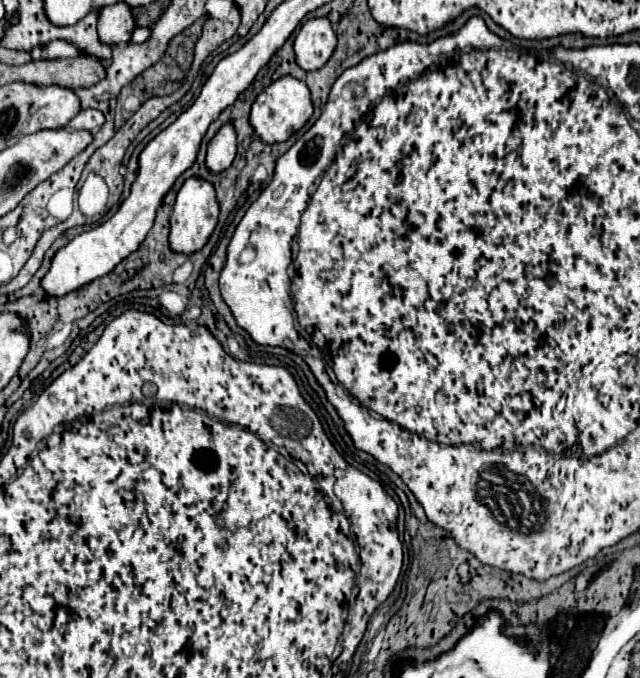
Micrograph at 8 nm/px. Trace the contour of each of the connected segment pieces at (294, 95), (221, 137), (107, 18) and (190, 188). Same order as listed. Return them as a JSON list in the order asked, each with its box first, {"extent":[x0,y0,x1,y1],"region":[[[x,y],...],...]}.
[{"extent":[251,76,313,144],"region":[[[283,76],[273,84],[269,84],[253,102],[251,126],[255,128],[255,134],[263,142],[275,144],[275,142],[285,142],[293,132],[301,130],[305,122],[311,118],[311,114],[313,114],[313,104],[311,104],[311,92],[307,84],[293,76]]]},{"extent":[207,124,237,172],"region":[[[223,124],[207,148],[207,168],[213,172],[223,172],[231,166],[237,152],[237,132],[233,124]]]},{"extent":[97,4,135,46],"region":[[[111,4],[103,8],[103,12],[99,12],[97,34],[103,44],[115,46],[121,42],[129,42],[133,28],[135,28],[135,20],[127,4]]]},{"extent":[169,176,219,254],"region":[[[199,176],[187,178],[177,194],[173,214],[171,214],[171,236],[169,236],[171,250],[183,252],[183,254],[193,254],[201,250],[207,244],[209,236],[213,234],[217,226],[217,218],[219,218],[219,202],[217,202],[213,184]]]}]

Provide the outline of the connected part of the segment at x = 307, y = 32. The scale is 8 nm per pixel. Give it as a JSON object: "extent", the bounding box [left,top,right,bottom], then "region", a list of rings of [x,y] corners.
{"extent":[295,18,337,70],"region":[[[329,18],[307,20],[295,38],[297,64],[303,70],[317,70],[331,58],[335,46],[337,36]]]}

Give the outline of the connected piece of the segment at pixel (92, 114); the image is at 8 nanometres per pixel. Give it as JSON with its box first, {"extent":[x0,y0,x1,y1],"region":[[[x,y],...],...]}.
{"extent":[69,110,105,130],"region":[[[81,110],[71,122],[69,122],[69,130],[97,130],[101,128],[105,122],[105,116],[99,110]]]}

